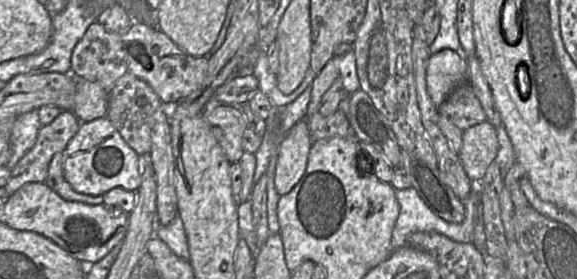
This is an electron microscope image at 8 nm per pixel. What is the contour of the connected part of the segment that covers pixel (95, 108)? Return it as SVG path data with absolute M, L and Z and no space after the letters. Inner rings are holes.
M76 78L76 95L72 112L81 122L107 116L107 91L97 82Z

